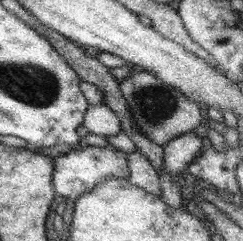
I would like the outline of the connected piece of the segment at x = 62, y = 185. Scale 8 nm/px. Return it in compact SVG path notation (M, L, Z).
M79 146L73 148L63 156L59 156L54 162L54 185L58 194L65 198L72 198L74 201L89 189L95 189L99 182L107 178L130 179L129 156L125 150L113 148L101 148L99 146Z

